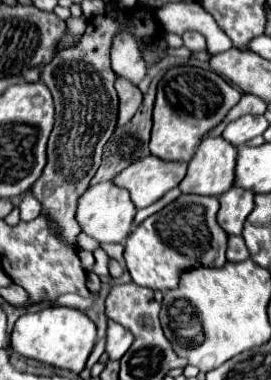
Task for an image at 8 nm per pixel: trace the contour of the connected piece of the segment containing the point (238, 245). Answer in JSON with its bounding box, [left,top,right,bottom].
[227,236,249,261]

